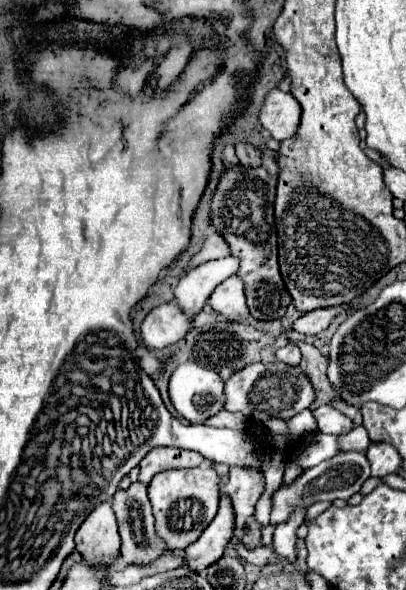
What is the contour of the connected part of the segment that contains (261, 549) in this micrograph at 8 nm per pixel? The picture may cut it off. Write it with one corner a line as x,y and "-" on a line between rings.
234,544
234,552
236,552
238,558
242,558
244,562
254,564
254,566
266,566
266,564
278,562
276,554
270,548
266,548
266,546
258,546
256,550
244,550
244,546

